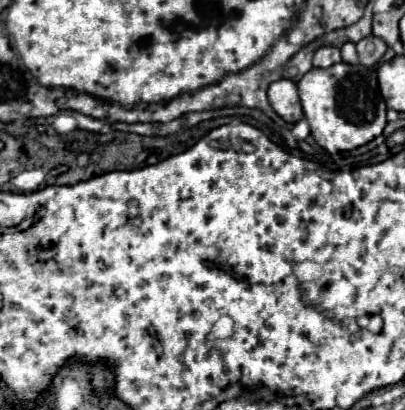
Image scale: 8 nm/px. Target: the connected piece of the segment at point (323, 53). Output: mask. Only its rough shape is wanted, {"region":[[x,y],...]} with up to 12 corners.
{"region":[[320,47],[314,53],[314,67],[340,63],[338,47]]}

